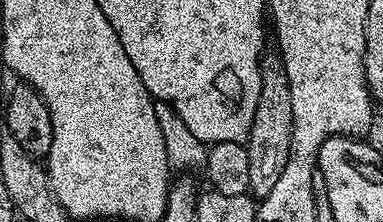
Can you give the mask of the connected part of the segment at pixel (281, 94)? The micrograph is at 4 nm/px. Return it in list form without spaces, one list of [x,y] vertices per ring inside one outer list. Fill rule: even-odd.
[[[264,57],[259,61],[261,69],[261,97],[257,99],[257,113],[253,113],[251,134],[245,140],[249,153],[250,194],[261,200],[276,185],[289,162],[289,145],[293,137],[293,93],[289,93],[289,77],[285,65],[278,57]]]

